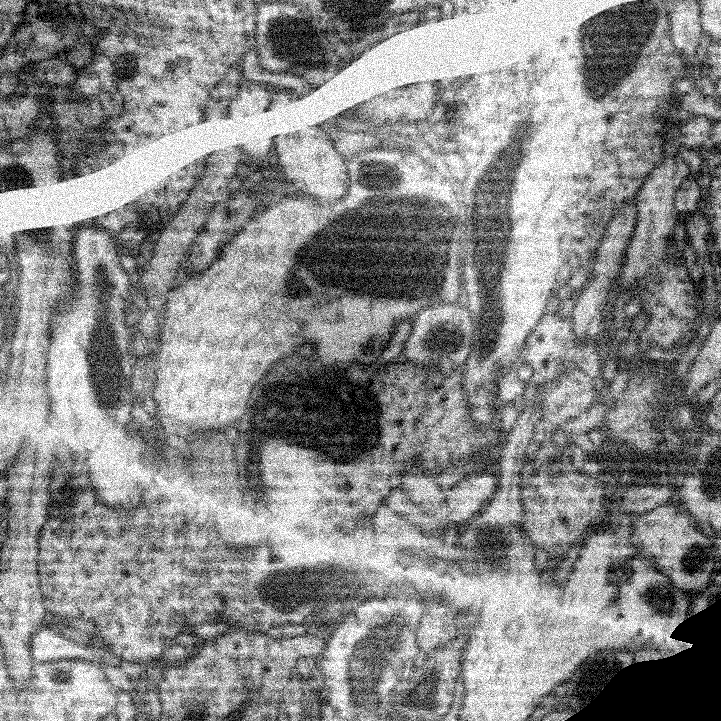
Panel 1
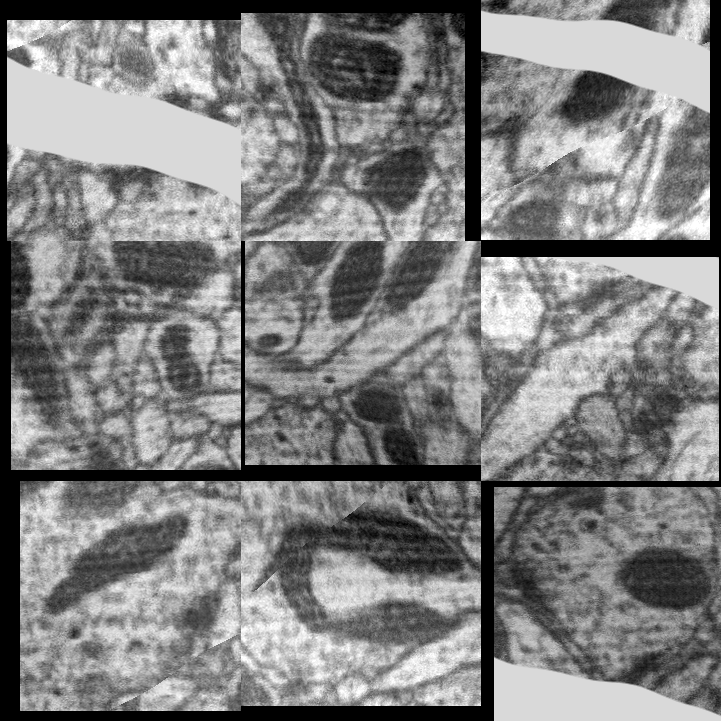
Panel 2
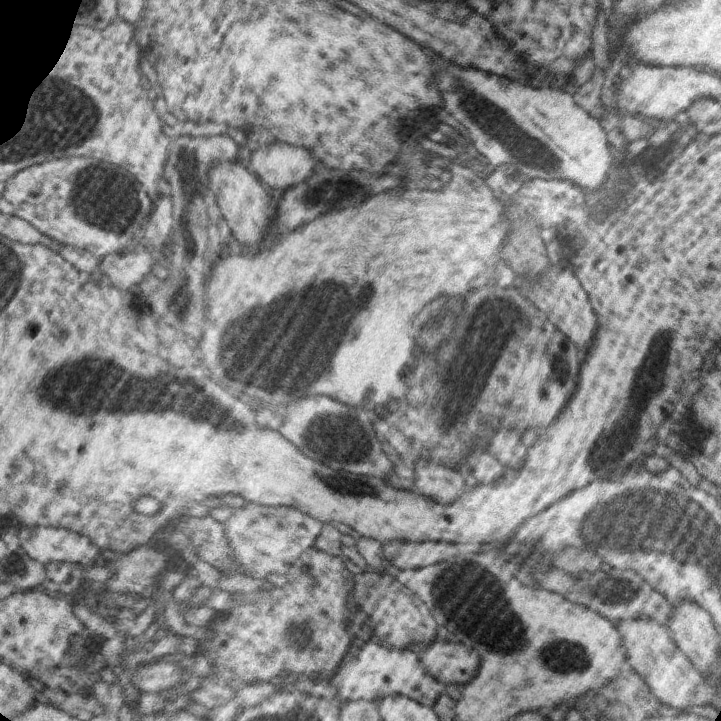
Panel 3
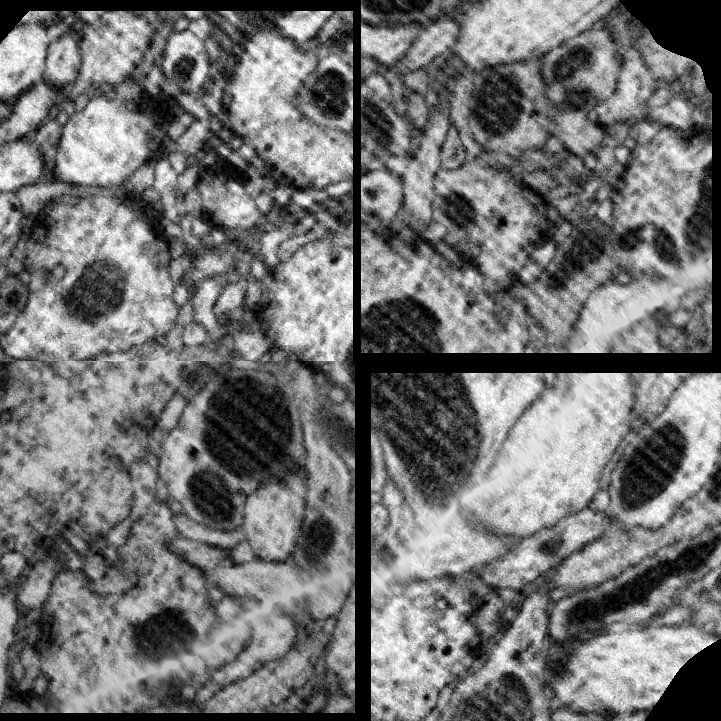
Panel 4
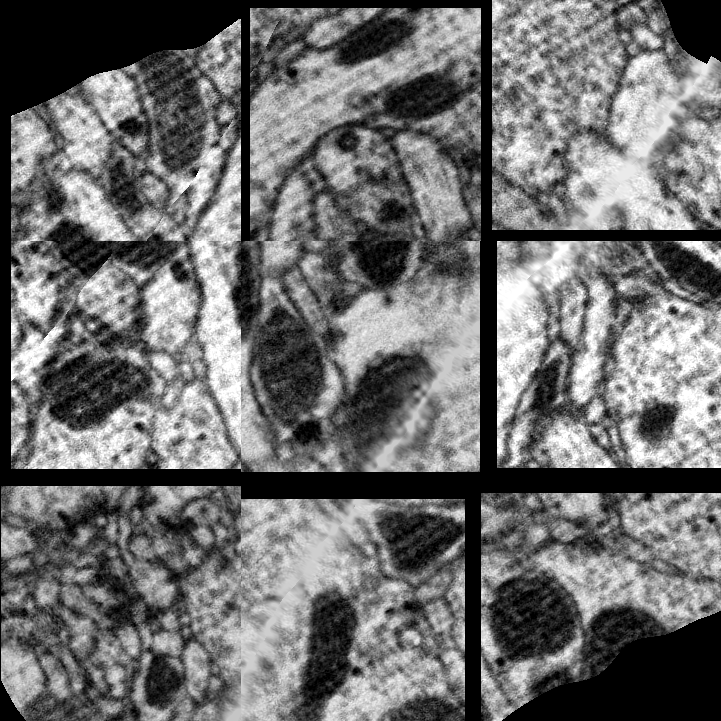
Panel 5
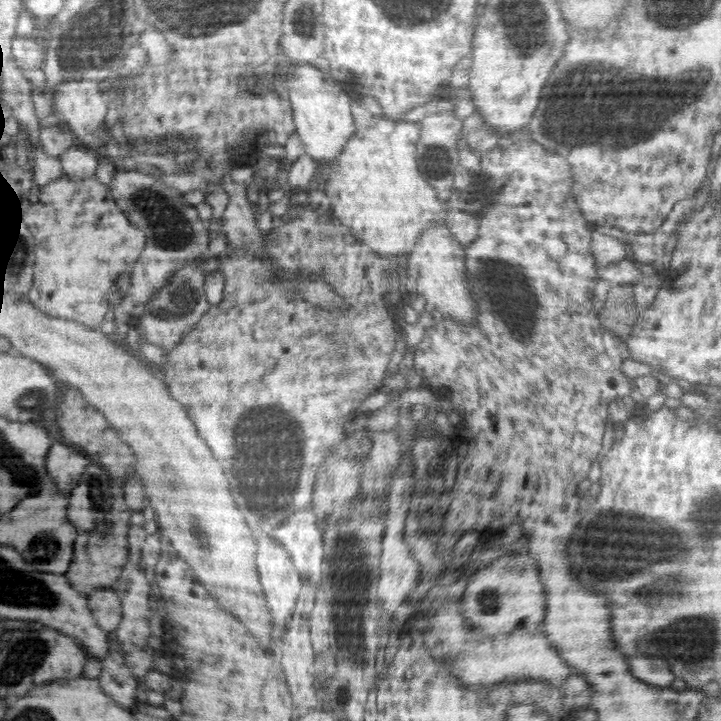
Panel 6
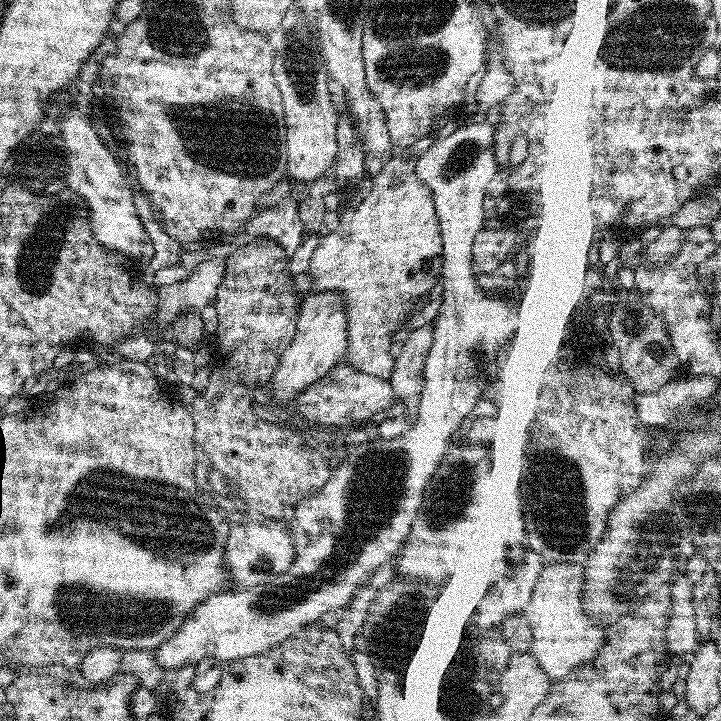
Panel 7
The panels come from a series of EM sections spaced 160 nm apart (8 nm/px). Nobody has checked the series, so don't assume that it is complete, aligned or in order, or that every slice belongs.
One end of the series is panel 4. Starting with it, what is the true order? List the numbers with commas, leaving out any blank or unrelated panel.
4, 1, 3, 5, 2, 7, 6

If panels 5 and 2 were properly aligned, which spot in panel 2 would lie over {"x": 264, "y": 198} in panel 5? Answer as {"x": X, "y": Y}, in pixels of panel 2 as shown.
{"x": 369, "y": 320}

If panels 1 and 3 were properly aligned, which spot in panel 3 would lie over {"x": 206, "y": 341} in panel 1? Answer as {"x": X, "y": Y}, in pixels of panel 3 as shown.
{"x": 470, "y": 220}

